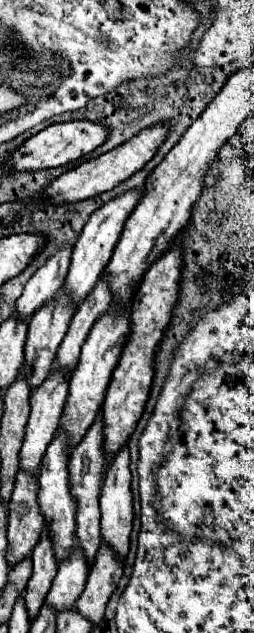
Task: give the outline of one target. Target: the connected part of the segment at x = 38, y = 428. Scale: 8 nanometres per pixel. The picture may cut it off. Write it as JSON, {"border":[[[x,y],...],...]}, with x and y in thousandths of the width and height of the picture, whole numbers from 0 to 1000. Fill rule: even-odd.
{"border":[[[201,589],[161,611],[130,615],[122,621],[122,656],[98,675],[98,690],[91,690],[91,703],[75,712],[75,741],[106,744],[106,747],[146,747],[161,725],[193,706],[193,700],[209,697],[209,687],[232,675],[232,659],[264,630],[264,611],[272,611],[272,596],[248,589]]]}

